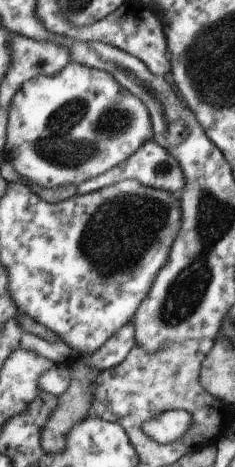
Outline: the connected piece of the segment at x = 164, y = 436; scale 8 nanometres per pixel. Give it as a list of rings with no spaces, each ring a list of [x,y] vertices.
[[[182,410],[160,413],[160,417],[154,417],[144,423],[144,433],[152,437],[156,443],[164,444],[176,441],[178,437],[184,437],[188,429],[192,427],[192,417]]]

